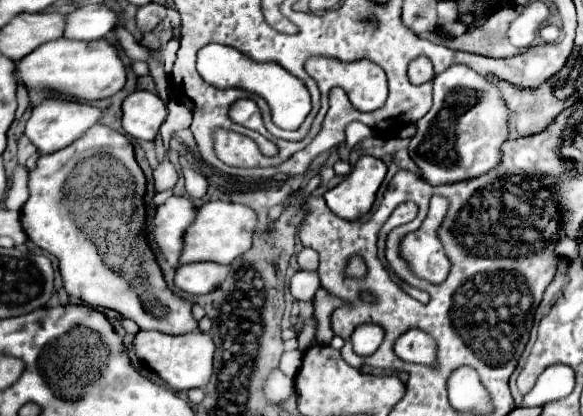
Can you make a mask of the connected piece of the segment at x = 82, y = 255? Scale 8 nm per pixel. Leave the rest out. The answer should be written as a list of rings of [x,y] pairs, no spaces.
[[[97,123],[69,147],[45,153],[37,159],[37,169],[29,173],[29,199],[21,207],[21,227],[37,247],[57,257],[63,287],[69,297],[91,307],[113,309],[121,317],[133,319],[141,329],[169,335],[191,333],[197,329],[197,321],[191,315],[191,303],[167,289],[155,255],[145,243],[143,193],[145,175],[135,161],[133,145],[125,135]]]

